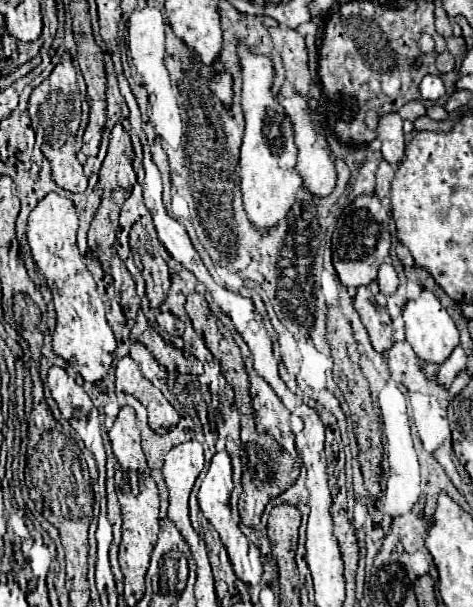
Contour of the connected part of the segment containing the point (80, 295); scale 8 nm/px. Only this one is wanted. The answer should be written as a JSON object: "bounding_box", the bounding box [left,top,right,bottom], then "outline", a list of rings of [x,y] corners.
{"bounding_box":[27,192,117,382],"outline":[[[49,192],[29,214],[27,240],[29,240],[35,264],[37,264],[39,272],[45,276],[47,286],[53,294],[53,304],[57,310],[57,326],[53,332],[53,350],[57,356],[71,362],[71,366],[85,378],[85,382],[97,382],[111,368],[113,350],[115,350],[117,342],[115,342],[115,336],[113,336],[113,332],[105,320],[105,304],[97,292],[97,284],[95,284],[91,272],[87,270],[87,266],[85,266],[85,262],[77,250],[77,240],[75,240],[77,226],[79,226],[77,222],[79,222],[79,218],[77,218],[73,202],[65,196],[59,196],[57,192]]]}

